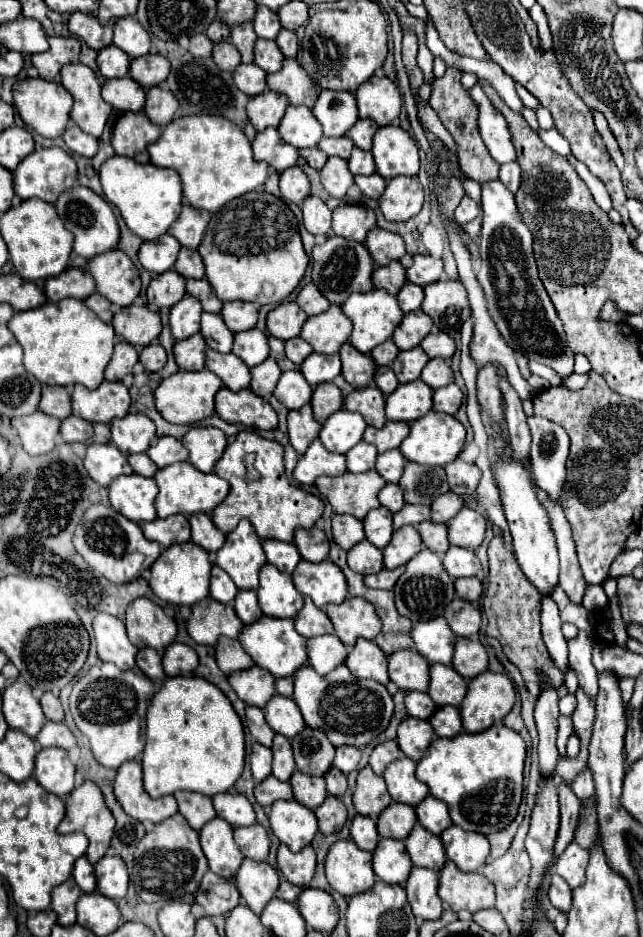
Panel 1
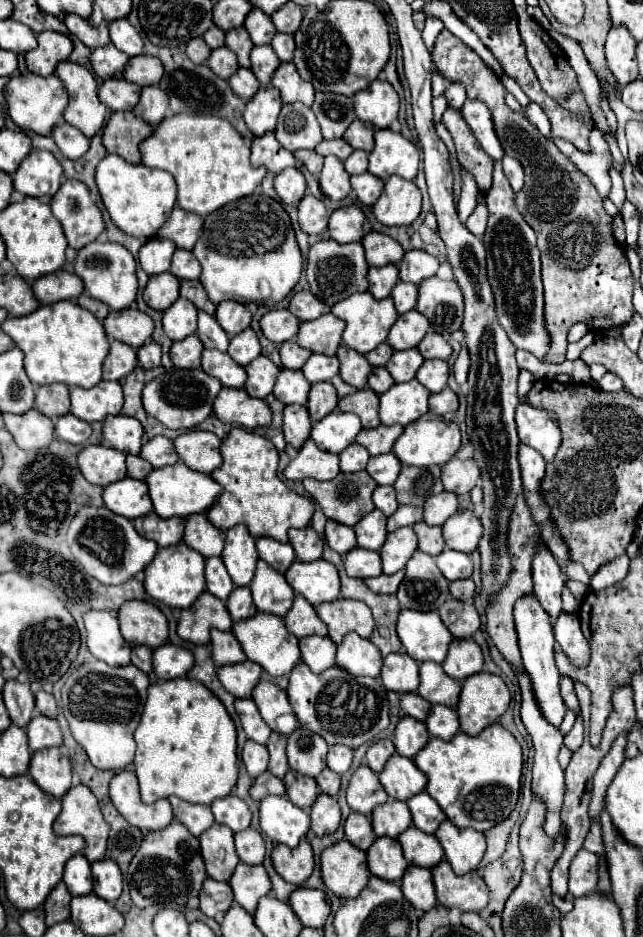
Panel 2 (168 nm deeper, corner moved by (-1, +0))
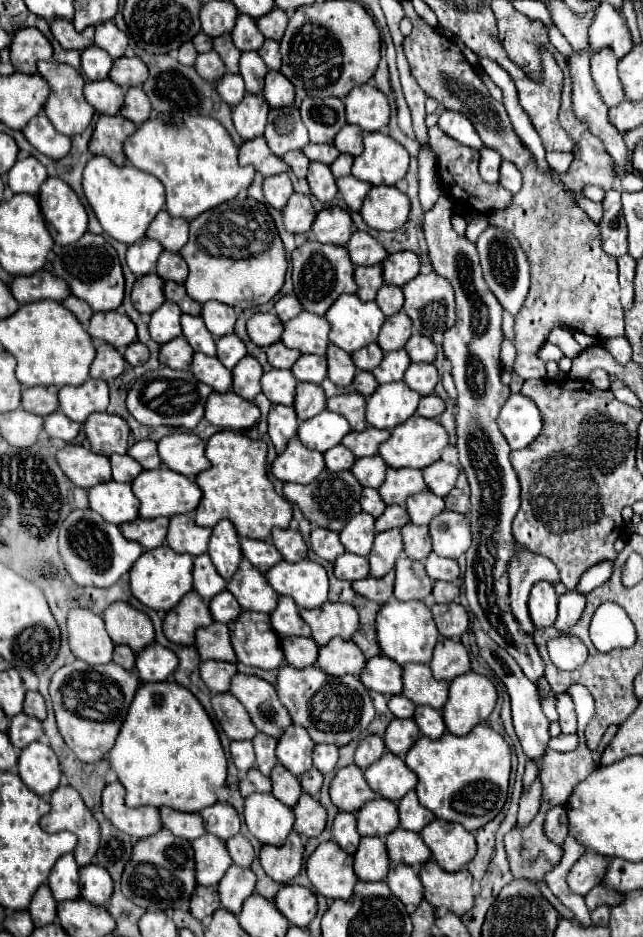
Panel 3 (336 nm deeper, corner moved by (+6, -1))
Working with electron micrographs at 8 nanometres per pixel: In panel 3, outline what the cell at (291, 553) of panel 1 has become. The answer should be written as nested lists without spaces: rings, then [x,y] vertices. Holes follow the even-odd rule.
[[[241,538],[241,552],[243,556],[259,570],[267,572],[271,566],[281,562],[279,550],[275,550],[271,540],[251,540],[251,538]]]

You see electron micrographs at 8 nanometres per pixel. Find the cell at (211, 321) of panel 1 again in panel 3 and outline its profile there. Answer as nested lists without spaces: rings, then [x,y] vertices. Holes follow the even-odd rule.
[[[183,314],[181,316],[181,326],[183,326],[183,336],[187,338],[187,342],[191,344],[191,348],[195,352],[203,352],[207,356],[215,356],[217,354],[217,346],[215,346],[215,338],[213,334],[203,326],[203,320],[199,316],[191,316],[191,314]]]

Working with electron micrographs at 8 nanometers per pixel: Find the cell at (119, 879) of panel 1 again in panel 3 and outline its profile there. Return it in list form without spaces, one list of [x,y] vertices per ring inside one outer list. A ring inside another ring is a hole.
[[[87,864],[79,870],[81,874],[81,896],[91,904],[105,904],[113,894],[113,882],[107,870],[99,864]]]

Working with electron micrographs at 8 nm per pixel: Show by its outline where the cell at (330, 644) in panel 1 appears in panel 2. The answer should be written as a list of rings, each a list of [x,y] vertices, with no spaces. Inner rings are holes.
[[[302,637],[300,639],[300,655],[302,661],[314,671],[314,673],[322,673],[326,669],[330,669],[334,665],[334,653],[336,653],[336,645],[334,641],[330,641],[328,637]]]

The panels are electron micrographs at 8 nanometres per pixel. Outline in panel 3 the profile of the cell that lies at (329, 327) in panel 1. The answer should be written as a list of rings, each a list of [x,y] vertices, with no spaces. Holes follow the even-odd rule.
[[[301,312],[297,318],[285,324],[281,342],[287,348],[295,348],[303,354],[325,354],[329,346],[329,332],[331,324],[323,316]]]

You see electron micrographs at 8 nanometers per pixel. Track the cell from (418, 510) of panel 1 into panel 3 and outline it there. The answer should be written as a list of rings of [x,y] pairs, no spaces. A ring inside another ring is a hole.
[[[387,506],[385,512],[377,518],[375,522],[375,530],[377,532],[385,532],[391,528],[403,528],[405,524],[409,524],[409,514],[403,506]]]

